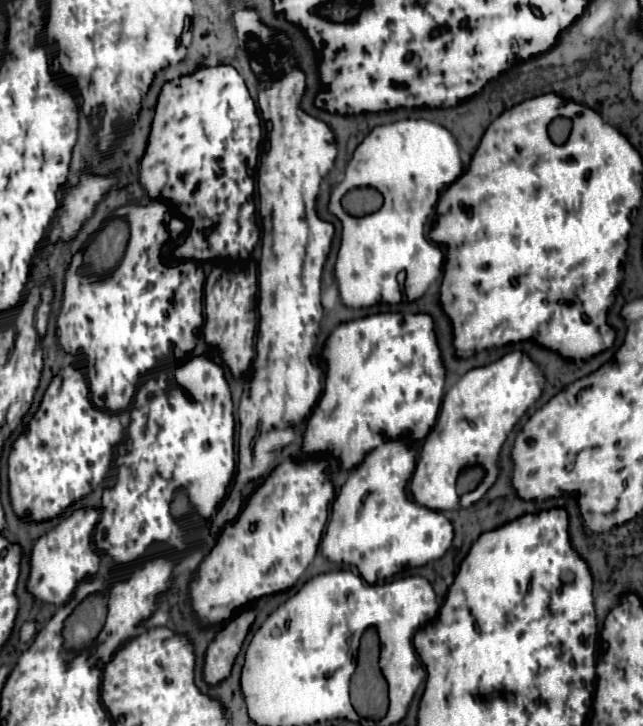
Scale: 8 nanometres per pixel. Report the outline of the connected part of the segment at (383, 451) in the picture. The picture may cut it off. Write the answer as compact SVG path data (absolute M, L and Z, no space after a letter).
M385 441L377 449L373 449L361 461L361 465L351 469L347 481L341 485L337 497L333 499L329 523L319 545L319 553L333 563L345 563L345 565L357 567L359 575L367 583L383 583L385 579L405 569L421 567L433 559L443 557L443 553L451 545L453 527L441 513L421 507L413 499L409 499L407 483L409 483L413 469L415 469L415 449L409 443Z

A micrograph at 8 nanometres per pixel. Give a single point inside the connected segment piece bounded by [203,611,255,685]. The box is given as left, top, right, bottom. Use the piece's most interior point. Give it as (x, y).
(219, 658)

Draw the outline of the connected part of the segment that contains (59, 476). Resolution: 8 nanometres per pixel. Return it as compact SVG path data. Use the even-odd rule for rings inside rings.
M65 367L49 383L27 433L19 435L13 443L9 455L9 497L15 515L27 521L47 521L61 515L71 503L85 497L105 479L114 458L113 449L121 441L121 437L123 427L119 423L119 417L115 413L111 415L95 409L89 399L89 389L83 373L75 367Z

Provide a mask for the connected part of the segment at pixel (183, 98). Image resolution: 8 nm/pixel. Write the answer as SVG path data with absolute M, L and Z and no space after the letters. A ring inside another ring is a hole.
M231 65L203 67L179 81L163 85L159 95L147 153L141 159L139 183L151 199L167 199L189 223L185 241L175 247L175 259L187 261L245 261L257 241L259 225L255 213L255 171L261 147L261 121L243 77Z

